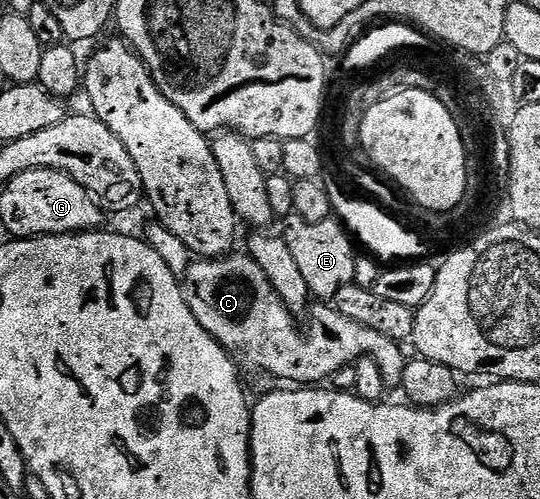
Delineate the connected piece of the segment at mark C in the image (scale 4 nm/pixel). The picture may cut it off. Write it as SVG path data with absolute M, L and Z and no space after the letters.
M238 252L195 260L184 274L184 292L192 315L225 349L243 353L258 368L298 387L317 386L362 357L374 357L387 386L401 382L408 357L402 354L403 346L399 342L344 315L330 303L318 303L309 310L310 330L301 333L294 322L295 314L282 302L260 263L249 252Z

